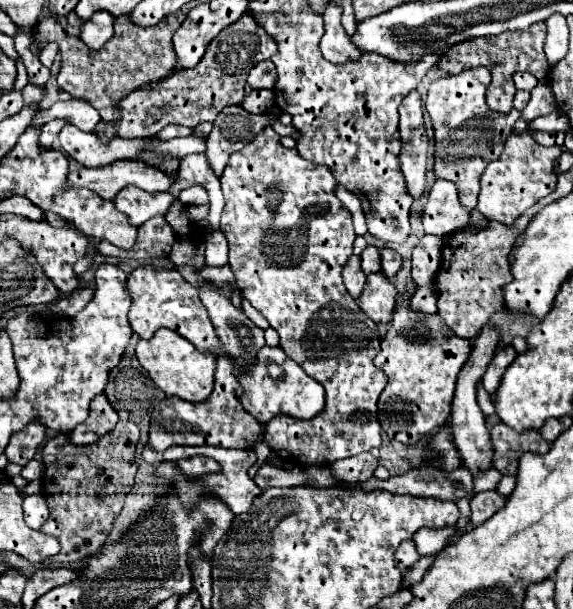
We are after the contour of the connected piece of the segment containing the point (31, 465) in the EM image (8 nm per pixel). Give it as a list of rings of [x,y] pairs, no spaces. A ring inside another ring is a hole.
[[[31,459],[31,461],[23,467],[21,477],[23,477],[23,479],[27,479],[27,481],[35,481],[35,479],[41,479],[41,477],[43,477],[43,473],[45,473],[45,465],[43,465],[41,461]]]

